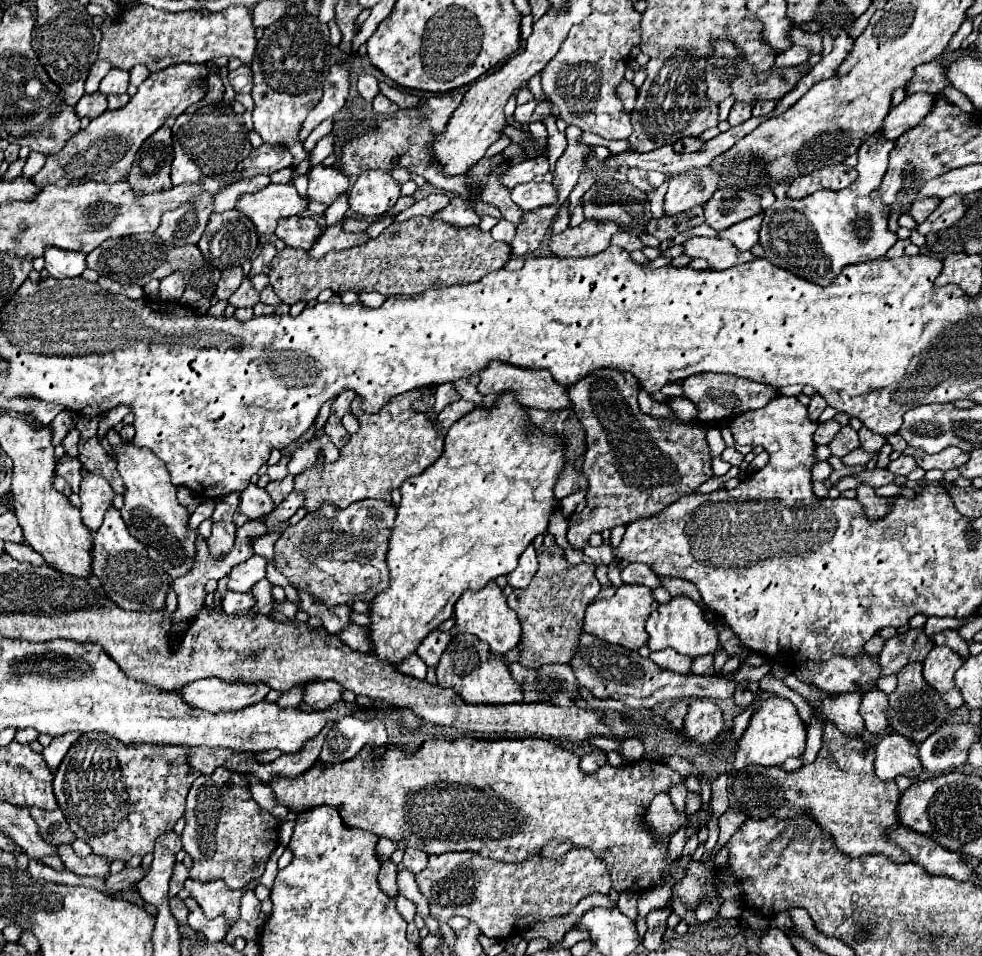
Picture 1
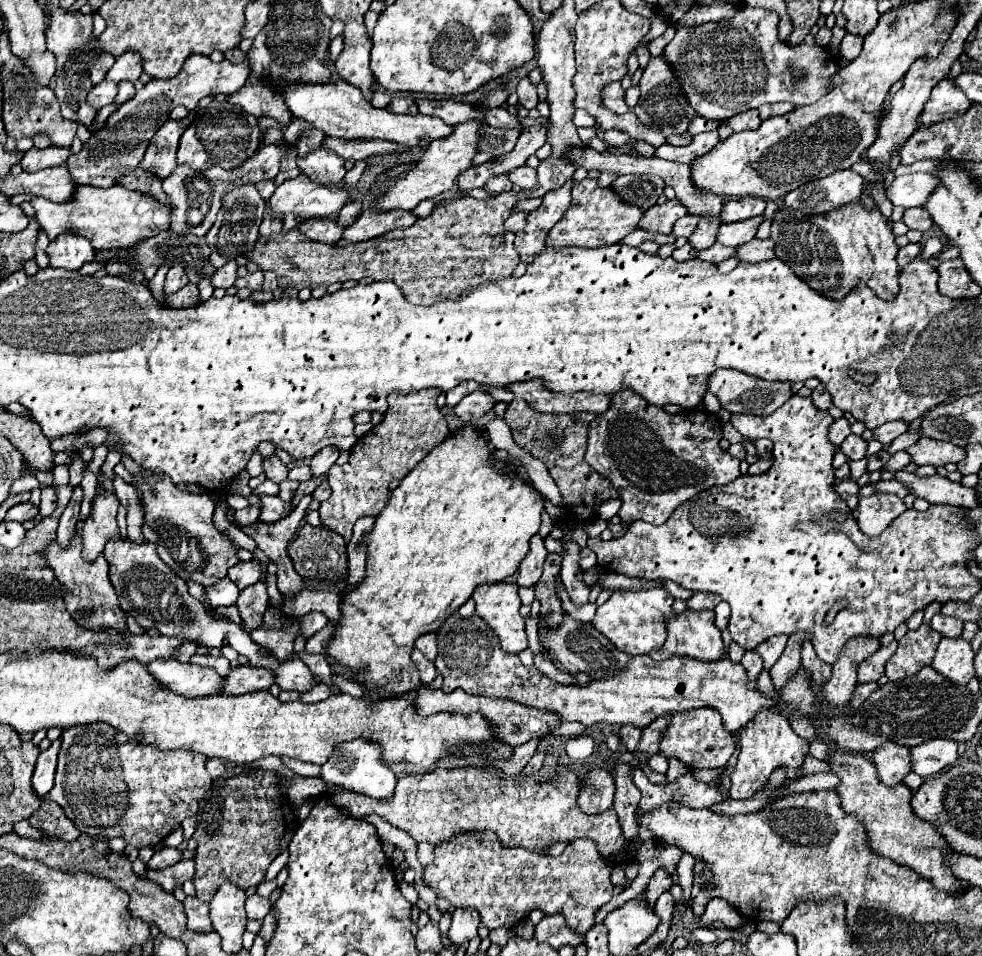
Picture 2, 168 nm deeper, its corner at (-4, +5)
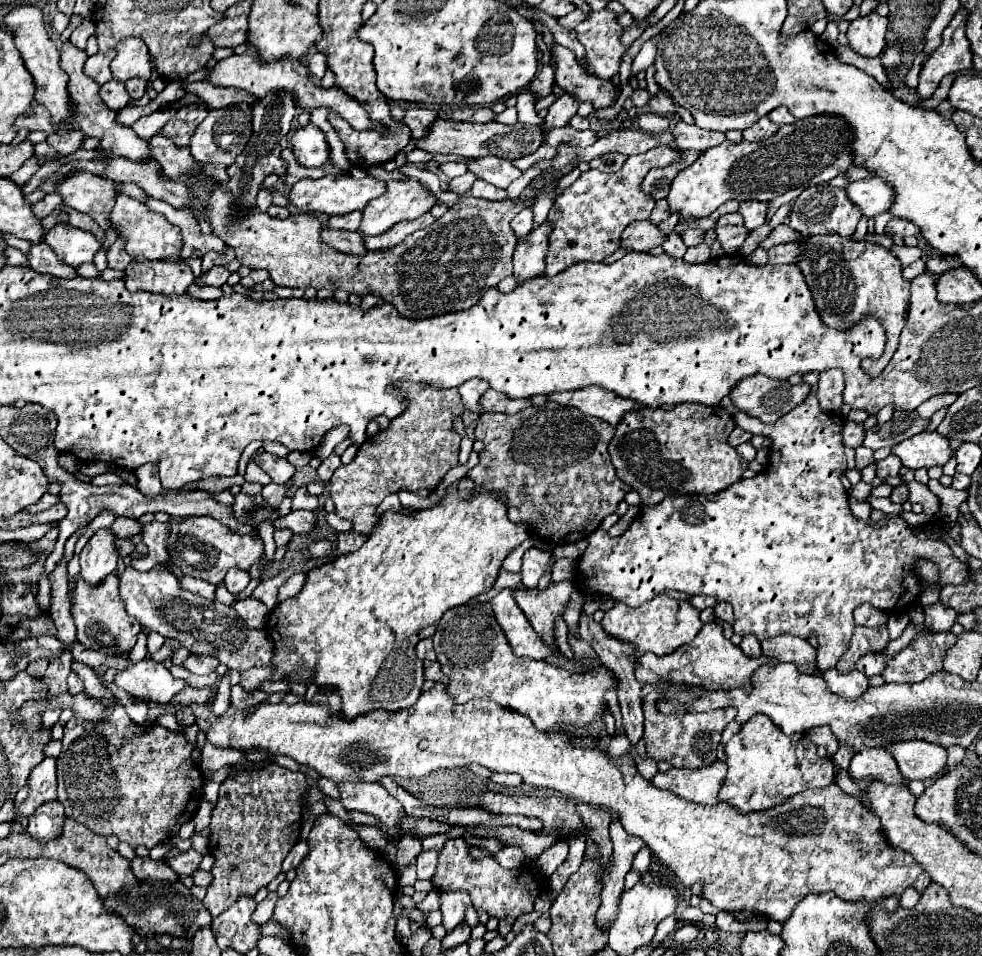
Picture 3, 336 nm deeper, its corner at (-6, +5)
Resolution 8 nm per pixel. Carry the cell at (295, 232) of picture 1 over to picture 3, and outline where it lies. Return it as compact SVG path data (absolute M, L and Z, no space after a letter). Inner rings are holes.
M322 228L320 238L322 238L324 244L328 244L330 248L334 248L338 252L344 252L344 254L366 252L360 232L342 232L342 230L332 230L332 228Z

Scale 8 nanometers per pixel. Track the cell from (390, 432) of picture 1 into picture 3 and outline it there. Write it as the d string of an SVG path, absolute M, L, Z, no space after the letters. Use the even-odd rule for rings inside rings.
M404 380L397 383L406 398L406 412L394 418L386 430L366 438L358 448L356 458L350 464L342 464L328 482L328 492L334 500L334 512L352 520L352 530L358 534L370 534L376 524L376 506L386 494L408 488L428 496L446 476L446 472L458 466L460 434L452 428L452 418L464 412L460 394L456 388L438 390L428 384L416 384Z

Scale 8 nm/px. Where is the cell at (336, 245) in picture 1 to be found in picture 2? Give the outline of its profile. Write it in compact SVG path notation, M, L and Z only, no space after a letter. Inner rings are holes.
M364 210L360 218L344 230L344 238L338 242L340 246L348 246L354 242L372 240L376 236L384 236L396 228L410 228L418 218L404 210L390 210L390 212L374 212Z

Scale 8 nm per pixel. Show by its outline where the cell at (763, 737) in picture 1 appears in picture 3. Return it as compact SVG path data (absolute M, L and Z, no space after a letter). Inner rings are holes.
M752 716L740 732L726 744L726 784L720 802L732 804L740 812L768 810L788 796L808 788L826 788L834 782L834 764L816 756L816 746L804 734L786 736L768 716Z

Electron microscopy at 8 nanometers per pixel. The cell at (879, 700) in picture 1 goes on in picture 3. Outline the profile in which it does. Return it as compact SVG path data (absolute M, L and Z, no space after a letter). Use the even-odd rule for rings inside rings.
M832 668L832 670L824 672L824 680L828 682L832 692L836 692L844 698L850 698L850 700L862 696L870 688L868 678L858 670L848 672L848 674L840 674L836 668Z

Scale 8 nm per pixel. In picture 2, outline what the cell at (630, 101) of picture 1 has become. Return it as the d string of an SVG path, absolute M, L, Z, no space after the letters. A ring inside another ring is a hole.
M612 82L612 84L608 84L604 88L604 92L602 92L602 104L608 110L616 112L616 114L624 114L624 112L630 110L626 106L626 102L624 102L624 90L622 90L622 84L620 82Z

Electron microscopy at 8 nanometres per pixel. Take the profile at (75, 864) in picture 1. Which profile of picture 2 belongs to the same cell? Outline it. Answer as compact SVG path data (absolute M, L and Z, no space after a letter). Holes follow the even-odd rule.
M26 819L14 824L13 830L20 837L27 837L35 840L48 839L48 837L44 836L39 830L36 830L36 828L32 827Z

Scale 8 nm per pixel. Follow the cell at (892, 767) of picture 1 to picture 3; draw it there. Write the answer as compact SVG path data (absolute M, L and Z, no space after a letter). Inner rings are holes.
M868 748L852 756L850 776L856 780L874 778L884 784L904 784L906 778L898 772L898 764L894 756L884 748Z

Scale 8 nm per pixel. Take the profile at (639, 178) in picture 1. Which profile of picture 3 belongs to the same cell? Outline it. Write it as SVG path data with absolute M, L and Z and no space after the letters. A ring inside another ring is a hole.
M666 199L656 201L655 207L651 213L651 219L654 224L660 224L662 221L669 218L670 214L668 211L669 204Z

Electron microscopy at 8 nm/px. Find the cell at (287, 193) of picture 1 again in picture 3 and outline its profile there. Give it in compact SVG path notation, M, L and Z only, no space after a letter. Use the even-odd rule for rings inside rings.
M332 174L332 176L324 176L324 178L302 178L298 180L292 190L290 190L290 202L302 210L302 212L324 212L324 214L348 214L352 210L362 210L368 200L374 200L376 196L380 196L386 188L386 182L378 182L370 176L366 176L364 180L354 180L350 174Z

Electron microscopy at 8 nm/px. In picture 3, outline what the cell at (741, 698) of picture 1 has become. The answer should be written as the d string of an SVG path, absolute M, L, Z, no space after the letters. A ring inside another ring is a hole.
M754 636L742 638L740 648L742 648L742 652L746 652L748 658L760 658L762 656L762 646L760 646L760 642Z

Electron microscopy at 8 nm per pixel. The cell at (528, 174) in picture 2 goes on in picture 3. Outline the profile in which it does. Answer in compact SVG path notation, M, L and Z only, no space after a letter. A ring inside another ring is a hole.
M496 156L480 158L480 160L472 162L468 166L468 170L474 172L478 178L482 178L482 180L498 186L498 188L508 188L516 178L522 176L522 170L512 166L508 160L496 158Z

